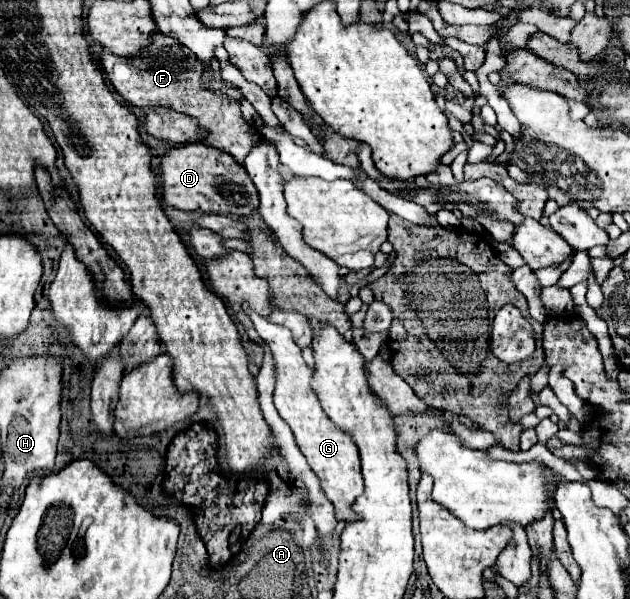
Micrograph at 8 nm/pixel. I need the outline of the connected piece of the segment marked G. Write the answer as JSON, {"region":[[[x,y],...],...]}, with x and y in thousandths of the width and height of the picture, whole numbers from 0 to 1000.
{"region":[[[389,509],[389,523],[402,536],[411,563],[417,566],[417,579],[430,586],[433,606],[437,606],[437,656],[433,656],[433,673],[446,693],[446,699],[462,713],[471,746],[484,760],[487,773],[500,786],[500,793],[510,800],[510,813],[519,826],[519,833],[532,843],[532,860],[541,870],[557,870],[563,856],[557,853],[560,836],[567,826],[576,823],[576,796],[573,796],[573,780],[570,780],[570,756],[557,730],[544,723],[522,696],[513,689],[513,679],[506,673],[503,656],[494,646],[497,636],[497,616],[487,613],[487,606],[478,596],[475,576],[465,569],[462,556],[456,546],[437,543],[424,536],[424,529],[414,529],[408,519],[395,516]]]}

